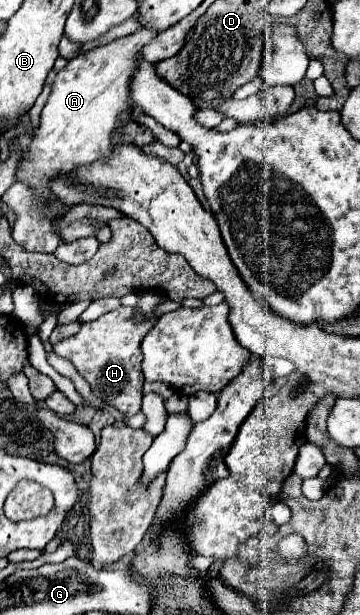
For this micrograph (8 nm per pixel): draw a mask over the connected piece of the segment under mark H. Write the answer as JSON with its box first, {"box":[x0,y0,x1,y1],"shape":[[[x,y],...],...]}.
{"box":[53,307,155,421],"shape":[[[117,307],[95,321],[83,323],[77,335],[53,345],[53,351],[59,357],[65,357],[75,365],[97,397],[123,413],[123,421],[129,421],[141,411],[141,387],[145,381],[141,375],[141,341],[155,323],[153,317],[133,315],[137,315],[133,307]]]}

